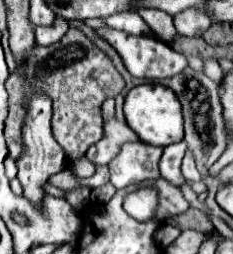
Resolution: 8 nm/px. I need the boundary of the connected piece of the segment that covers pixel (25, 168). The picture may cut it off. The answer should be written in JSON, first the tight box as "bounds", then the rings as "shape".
{"bounds":[18,95,66,207],"shape":[[[34,95],[28,101],[28,115],[26,115],[24,129],[22,129],[24,155],[18,159],[18,181],[22,185],[22,195],[36,207],[40,205],[40,201],[46,195],[44,185],[46,185],[48,177],[66,169],[66,155],[50,133],[50,117],[52,117],[52,101],[46,99],[44,95]]]}

